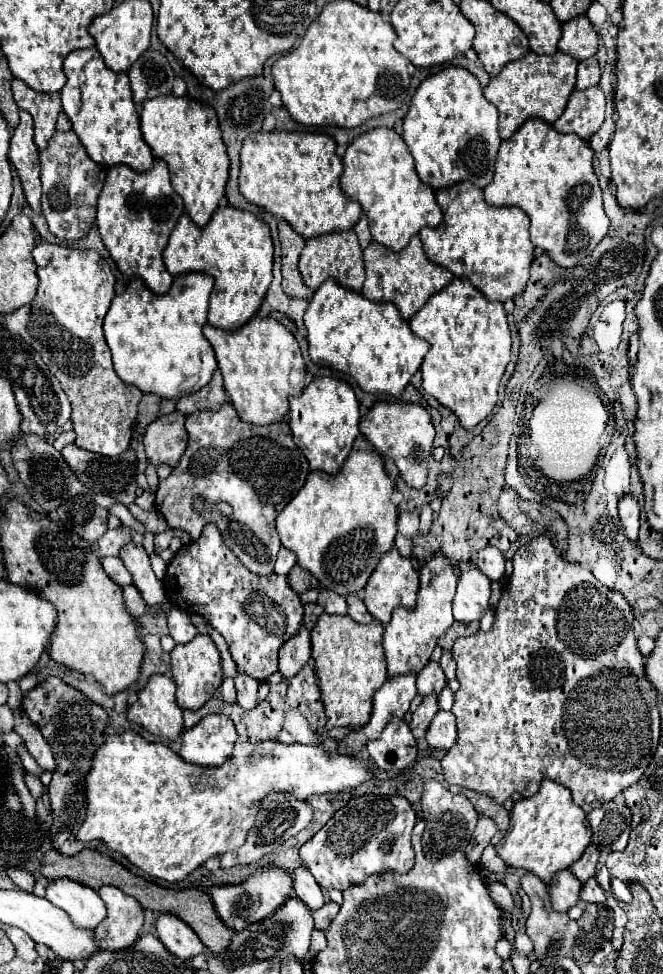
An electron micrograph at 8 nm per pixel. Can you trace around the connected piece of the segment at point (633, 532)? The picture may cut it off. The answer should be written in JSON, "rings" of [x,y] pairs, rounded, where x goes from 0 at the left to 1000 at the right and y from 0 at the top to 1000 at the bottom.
{"rings":[[[944,506],[941,510],[935,510],[932,514],[932,525],[935,525],[935,533],[941,539],[941,545],[947,549],[950,555],[962,553],[962,535],[965,535],[965,521],[962,521],[962,512],[953,506]]]}

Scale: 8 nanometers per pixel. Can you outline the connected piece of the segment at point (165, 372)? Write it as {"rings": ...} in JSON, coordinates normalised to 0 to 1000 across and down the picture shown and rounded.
{"rings":[[[281,280],[262,286],[259,297],[250,303],[235,303],[211,286],[202,286],[184,303],[172,305],[157,328],[157,346],[169,360],[172,381],[187,393],[208,397],[214,403],[229,403],[244,410],[271,410],[314,395],[326,381],[326,367],[320,354],[305,344],[305,336],[311,334],[320,295],[323,286],[317,282]]]}

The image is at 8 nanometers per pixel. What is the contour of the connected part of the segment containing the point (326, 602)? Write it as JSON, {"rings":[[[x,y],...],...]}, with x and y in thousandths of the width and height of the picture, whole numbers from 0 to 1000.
{"rings":[[[492,605],[483,607],[480,621],[486,621],[492,625],[492,629],[501,629],[501,631],[519,631],[522,625],[525,625],[519,613],[513,613],[513,611],[501,609],[501,607],[492,607]]]}

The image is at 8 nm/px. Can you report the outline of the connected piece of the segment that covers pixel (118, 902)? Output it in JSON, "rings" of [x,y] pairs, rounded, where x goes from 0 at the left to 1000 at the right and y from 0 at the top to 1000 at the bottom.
{"rings":[[[151,911],[148,919],[163,931],[163,941],[142,954],[151,974],[181,976],[202,970],[214,958],[217,933],[214,929],[175,911]]]}

